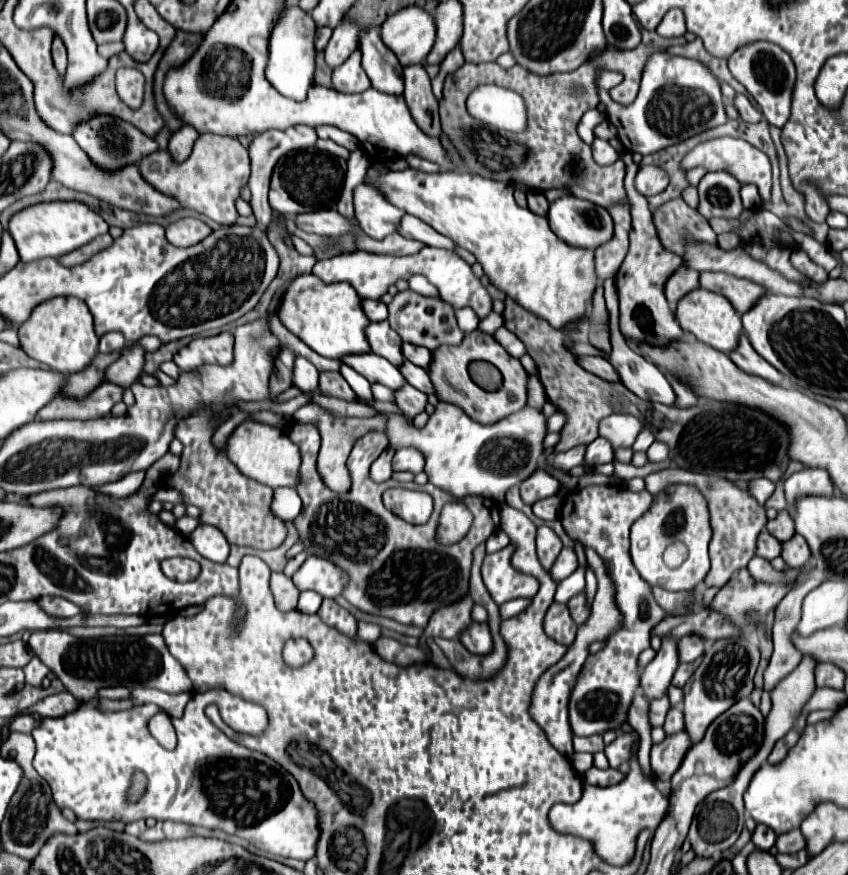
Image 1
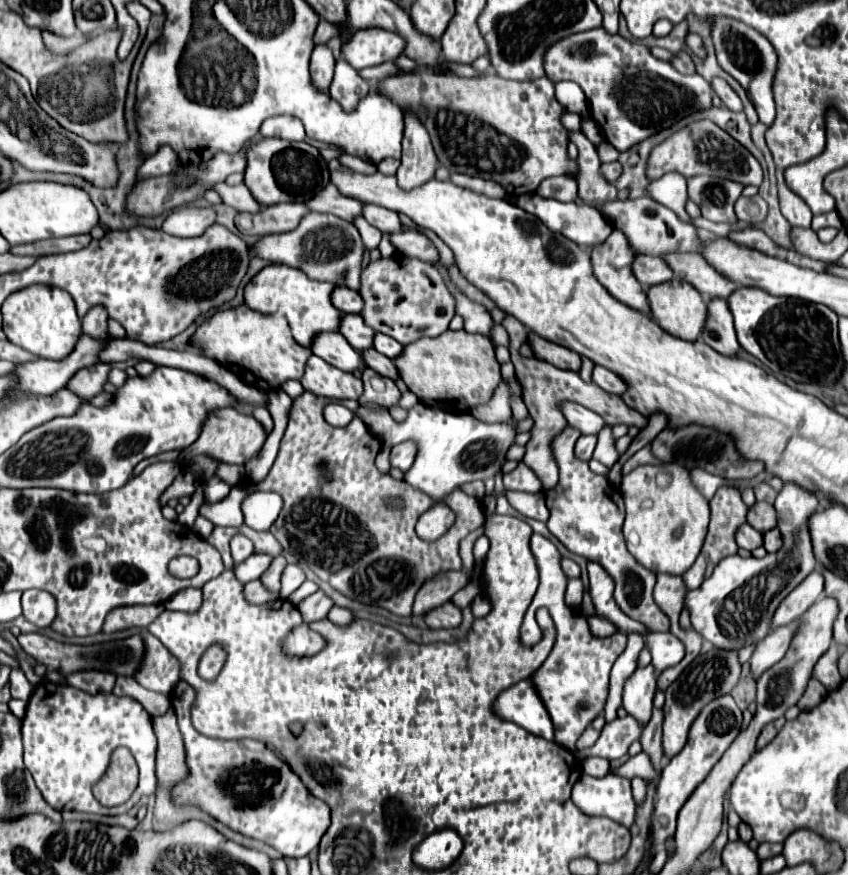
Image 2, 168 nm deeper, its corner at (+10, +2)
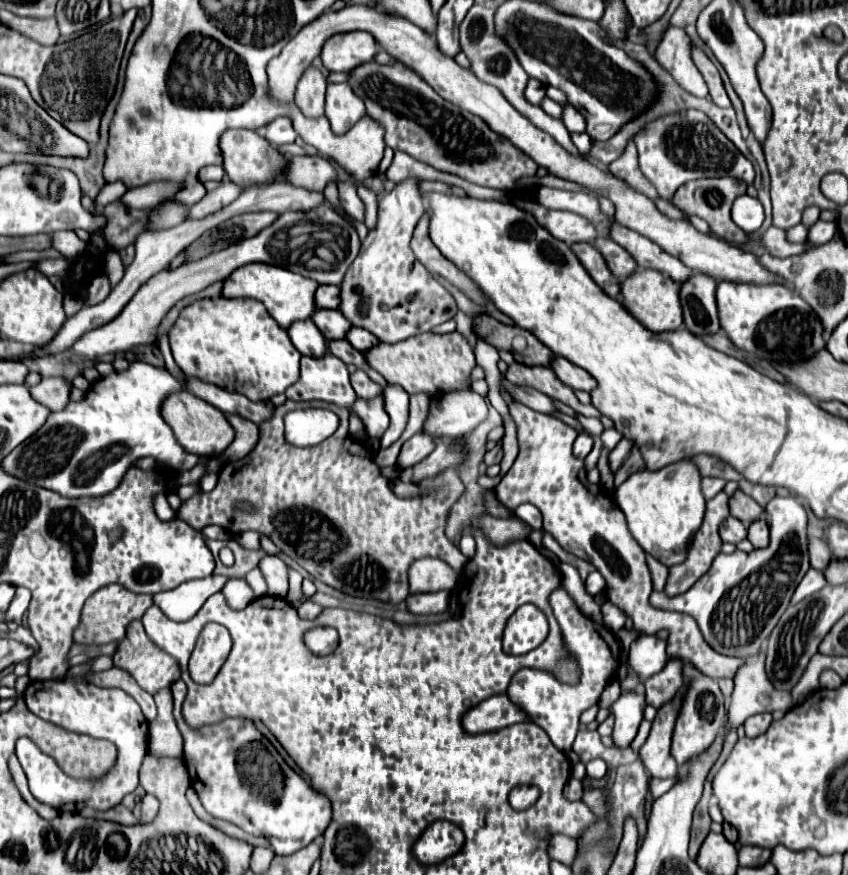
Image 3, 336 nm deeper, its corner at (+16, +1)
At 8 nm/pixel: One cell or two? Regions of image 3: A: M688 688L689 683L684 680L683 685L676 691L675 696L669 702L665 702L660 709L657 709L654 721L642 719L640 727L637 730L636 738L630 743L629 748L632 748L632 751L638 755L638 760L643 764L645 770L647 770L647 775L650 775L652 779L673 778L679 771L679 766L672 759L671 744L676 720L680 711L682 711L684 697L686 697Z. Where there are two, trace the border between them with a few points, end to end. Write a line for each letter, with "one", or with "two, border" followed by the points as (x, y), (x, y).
A: two, border (653, 721), (649, 733), (639, 749), (638, 755)

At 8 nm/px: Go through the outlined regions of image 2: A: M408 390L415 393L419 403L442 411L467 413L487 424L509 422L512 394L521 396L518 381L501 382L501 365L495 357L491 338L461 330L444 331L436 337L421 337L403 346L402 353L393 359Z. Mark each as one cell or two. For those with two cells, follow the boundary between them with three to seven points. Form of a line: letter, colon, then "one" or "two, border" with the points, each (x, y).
A: two, border (501, 382), (485, 403), (477, 404), (469, 411)

